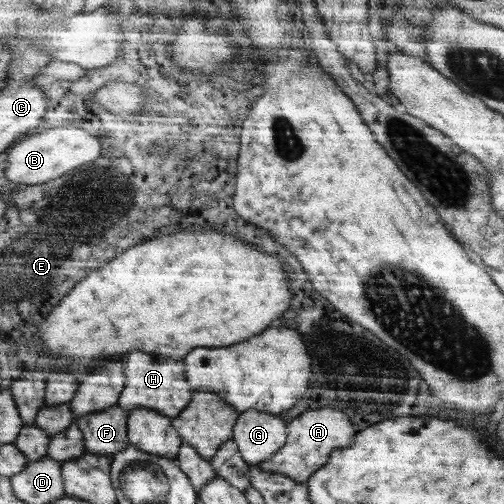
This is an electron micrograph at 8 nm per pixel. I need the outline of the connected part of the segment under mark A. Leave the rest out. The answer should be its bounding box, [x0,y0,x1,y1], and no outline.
[257,408,356,483]

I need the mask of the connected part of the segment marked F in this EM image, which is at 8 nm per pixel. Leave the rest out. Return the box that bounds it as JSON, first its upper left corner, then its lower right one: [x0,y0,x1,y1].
[74,405,128,456]

